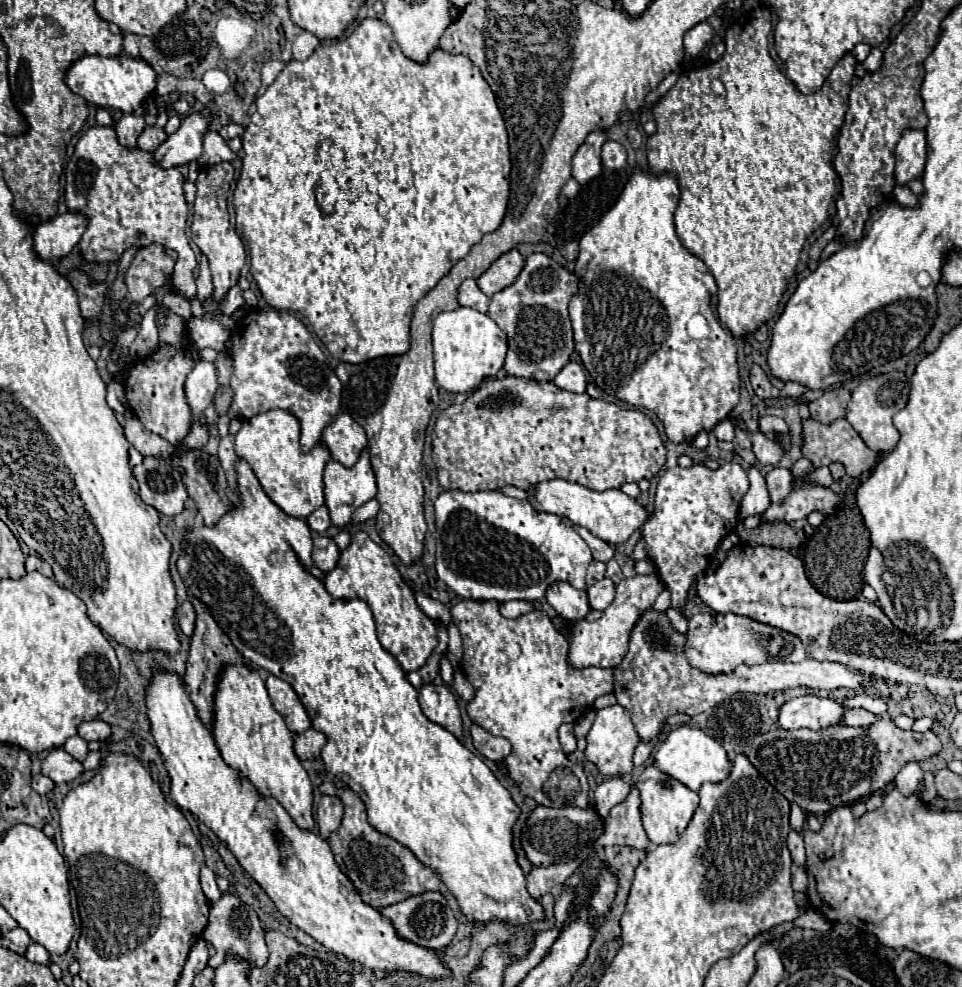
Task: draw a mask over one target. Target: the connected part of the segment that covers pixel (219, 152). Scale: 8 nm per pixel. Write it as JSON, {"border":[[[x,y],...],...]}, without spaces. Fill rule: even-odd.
{"border":[[[208,132],[204,138],[203,153],[197,160],[201,167],[236,160],[236,154],[228,148],[226,140],[218,132]]]}

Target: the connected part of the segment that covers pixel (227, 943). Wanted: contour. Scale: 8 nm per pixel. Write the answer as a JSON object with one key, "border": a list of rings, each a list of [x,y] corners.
{"border":[[[222,894],[222,898],[210,906],[210,920],[204,930],[204,940],[210,942],[216,948],[216,954],[208,960],[210,968],[218,968],[220,964],[226,962],[228,954],[240,960],[248,960],[248,966],[258,966],[264,968],[268,962],[268,946],[264,940],[264,928],[256,916],[256,912],[244,904],[238,896],[234,894]]]}

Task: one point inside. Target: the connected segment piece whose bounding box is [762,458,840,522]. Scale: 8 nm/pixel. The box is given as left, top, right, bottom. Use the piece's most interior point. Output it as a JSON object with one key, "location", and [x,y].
{"location":[807,496]}

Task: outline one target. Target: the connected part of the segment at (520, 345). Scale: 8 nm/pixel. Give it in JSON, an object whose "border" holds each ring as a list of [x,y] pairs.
{"border":[[[536,252],[528,256],[518,280],[492,296],[488,316],[508,336],[508,356],[504,362],[508,376],[552,382],[562,366],[570,362],[574,338],[568,318],[568,302],[576,292],[578,276],[550,256]]]}

